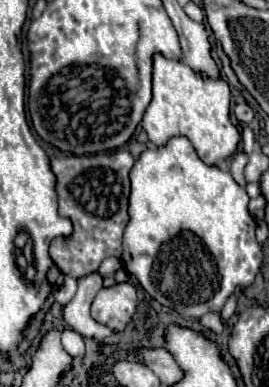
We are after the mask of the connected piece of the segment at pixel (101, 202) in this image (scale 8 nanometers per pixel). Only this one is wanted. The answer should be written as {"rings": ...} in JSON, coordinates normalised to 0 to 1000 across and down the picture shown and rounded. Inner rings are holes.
{"rings":[[[468,382],[342,403],[230,403],[186,419],[193,444],[208,450],[223,553],[260,563],[275,579],[260,620],[201,620],[186,630],[186,661],[201,682],[223,693],[223,703],[275,718],[312,718],[357,703],[387,667],[446,667],[454,605],[483,568],[476,512],[483,439],[498,419],[506,413]]]}

